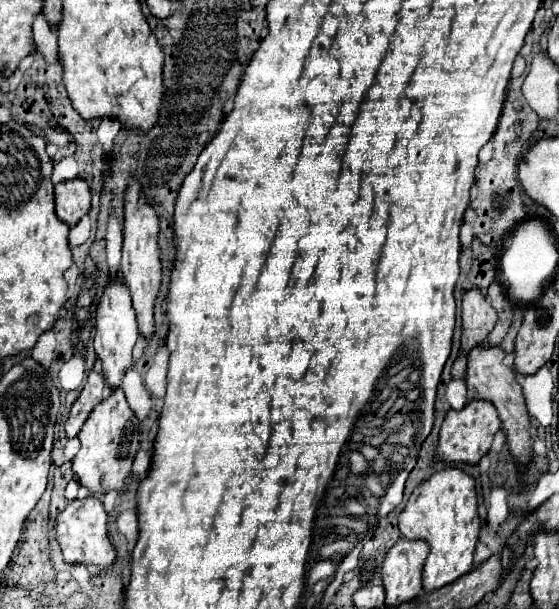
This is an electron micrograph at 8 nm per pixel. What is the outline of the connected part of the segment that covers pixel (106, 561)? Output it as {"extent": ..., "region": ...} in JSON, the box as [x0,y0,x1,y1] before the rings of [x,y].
{"extent":[55,498,117,570],"region":[[[97,498],[73,500],[55,520],[55,538],[63,550],[63,558],[67,564],[85,564],[97,566],[99,570],[111,570],[117,560],[117,550],[109,542],[107,536],[107,512]]]}

